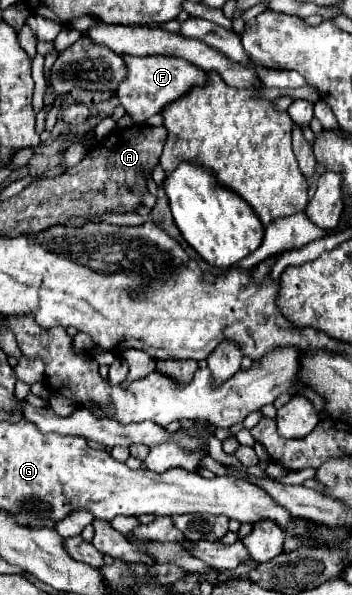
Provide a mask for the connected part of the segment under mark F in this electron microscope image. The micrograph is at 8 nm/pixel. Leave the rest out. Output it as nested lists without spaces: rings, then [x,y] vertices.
[[[126,55],[122,59],[128,67],[128,79],[124,79],[120,83],[120,89],[116,95],[118,95],[118,99],[122,99],[120,103],[124,105],[124,109],[128,111],[128,115],[132,117],[134,123],[146,123],[152,115],[160,113],[166,105],[184,97],[194,87],[204,87],[208,81],[206,71],[202,71],[200,67],[196,67],[184,59],[164,57],[164,55],[156,55],[156,57]]]

